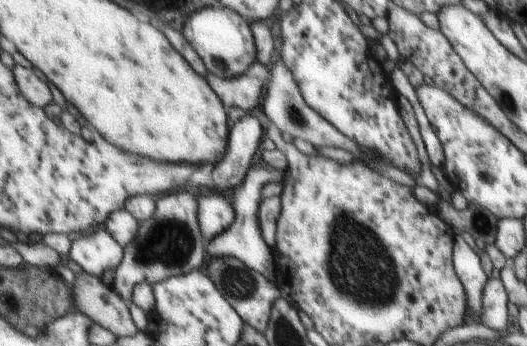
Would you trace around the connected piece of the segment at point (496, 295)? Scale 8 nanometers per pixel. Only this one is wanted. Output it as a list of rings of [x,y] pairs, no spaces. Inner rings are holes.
[[[490,277],[484,283],[481,301],[483,304],[483,318],[481,324],[494,329],[502,330],[506,323],[506,290],[500,279]]]

